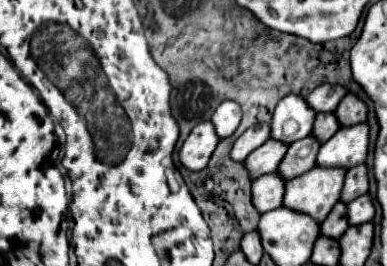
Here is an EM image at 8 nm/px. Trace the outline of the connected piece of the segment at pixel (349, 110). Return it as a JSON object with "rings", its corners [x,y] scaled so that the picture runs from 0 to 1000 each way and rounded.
{"rings":[[[904,350],[873,387],[873,402],[863,417],[863,432],[884,477],[941,462],[946,425],[951,425],[951,402],[941,395],[941,380],[930,380],[920,357],[904,357]]]}

